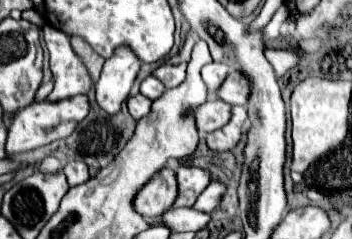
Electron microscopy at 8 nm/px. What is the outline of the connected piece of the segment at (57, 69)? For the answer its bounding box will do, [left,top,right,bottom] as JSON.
[43,24,93,100]

